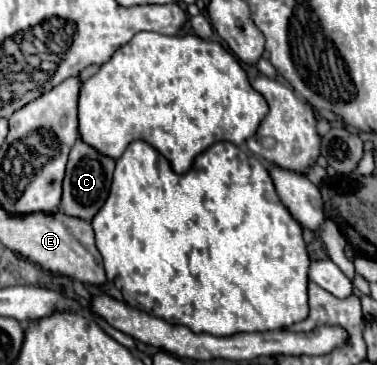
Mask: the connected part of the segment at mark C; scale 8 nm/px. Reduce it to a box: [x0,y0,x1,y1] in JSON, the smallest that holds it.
[62,140,114,222]

